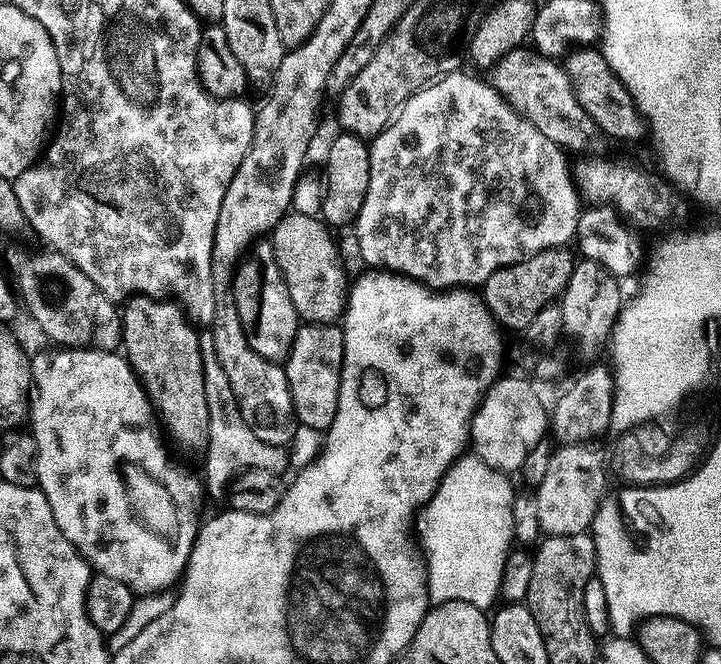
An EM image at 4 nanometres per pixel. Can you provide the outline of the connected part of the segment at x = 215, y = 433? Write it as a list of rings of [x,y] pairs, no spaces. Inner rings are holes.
[[[211,331],[200,332],[200,349],[202,350],[202,378],[206,386],[206,410],[208,411],[208,447],[203,453],[203,456],[205,455],[204,472],[202,471],[202,480],[207,491],[209,488],[212,492],[223,493],[233,477],[246,468],[275,466],[277,469],[284,467],[287,469],[290,464],[289,449],[278,444],[262,442],[262,438],[254,434],[246,418],[242,418],[240,407],[234,398],[234,390],[230,390],[230,378],[226,378],[226,370],[222,370],[222,362],[218,362]]]

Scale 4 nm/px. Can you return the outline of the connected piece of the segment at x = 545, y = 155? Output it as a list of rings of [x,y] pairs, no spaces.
[[[457,70],[449,72],[447,76],[442,76],[438,80],[433,80],[431,84],[424,88],[418,89],[414,95],[409,96],[403,104],[400,105],[397,113],[393,116],[392,121],[382,129],[377,136],[371,137],[368,144],[369,164],[370,164],[370,178],[366,186],[366,196],[362,198],[362,206],[358,210],[354,221],[354,229],[356,228],[356,248],[360,251],[360,256],[365,260],[367,267],[372,270],[387,270],[390,272],[399,272],[402,276],[409,276],[411,280],[419,280],[420,283],[425,284],[426,287],[433,290],[447,290],[450,288],[462,288],[465,286],[480,286],[483,285],[484,280],[488,279],[490,274],[502,267],[508,267],[511,264],[518,263],[522,259],[526,259],[530,255],[536,255],[540,251],[545,251],[547,248],[557,248],[559,246],[567,245],[569,241],[575,237],[576,227],[582,211],[582,197],[576,190],[576,182],[574,179],[573,169],[570,167],[570,160],[566,155],[565,149],[559,148],[554,142],[550,142],[550,138],[546,138],[546,134],[542,134],[542,130],[538,130],[538,126],[534,126],[526,118],[522,118],[522,114],[518,114],[509,104],[501,98],[498,90],[494,90],[491,83],[487,79],[479,80],[476,76],[471,76],[465,70]]]

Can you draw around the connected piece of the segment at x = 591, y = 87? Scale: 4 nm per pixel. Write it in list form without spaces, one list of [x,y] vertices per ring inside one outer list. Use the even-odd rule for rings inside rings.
[[[576,46],[567,53],[563,61],[565,70],[568,71],[570,82],[574,86],[574,94],[590,114],[590,118],[596,123],[597,129],[616,140],[640,140],[646,136],[646,121],[644,113],[633,102],[632,95],[626,90],[626,86],[610,70],[610,62],[606,62],[603,52],[592,46]]]

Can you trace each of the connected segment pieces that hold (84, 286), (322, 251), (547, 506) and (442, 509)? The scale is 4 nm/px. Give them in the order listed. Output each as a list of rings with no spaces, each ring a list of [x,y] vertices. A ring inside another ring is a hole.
[[[12,252],[8,264],[16,268],[18,296],[28,307],[32,320],[53,340],[53,345],[65,348],[101,348],[115,352],[121,347],[121,313],[117,305],[74,262],[59,252]],[[20,283],[20,288],[19,284]]]
[[[289,211],[276,223],[270,233],[272,239],[271,259],[275,260],[282,278],[286,282],[286,290],[290,292],[290,302],[294,302],[294,310],[301,321],[309,324],[334,324],[343,317],[350,287],[349,277],[344,277],[344,268],[340,265],[340,252],[332,241],[329,225],[316,216]]]
[[[595,443],[560,444],[548,459],[546,474],[534,488],[538,522],[544,536],[578,534],[591,529],[596,511],[600,509],[600,504],[609,491],[604,456],[592,444]]]
[[[464,454],[449,465],[436,487],[436,492],[429,498],[428,503],[419,509],[414,520],[414,532],[416,528],[417,534],[420,535],[420,548],[424,551],[422,567],[428,581],[428,599],[433,605],[457,600],[470,602],[470,606],[488,610],[497,603],[504,561],[507,560],[514,544],[512,526],[514,491],[512,492],[508,480],[509,477],[505,473],[486,466],[486,462],[482,462],[474,454]]]

